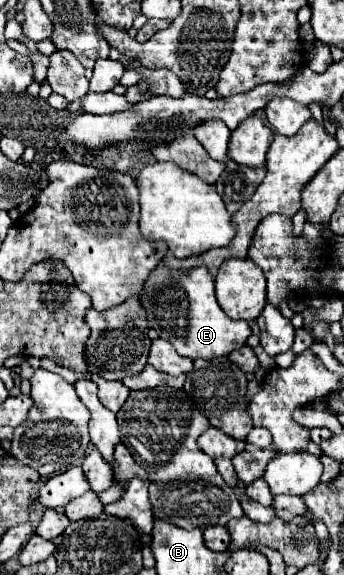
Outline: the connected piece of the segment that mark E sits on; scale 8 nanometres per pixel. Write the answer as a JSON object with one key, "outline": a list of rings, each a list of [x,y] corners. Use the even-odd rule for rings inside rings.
{"outline":[[[157,265],[153,273],[147,277],[143,293],[141,293],[141,303],[143,309],[147,311],[147,321],[149,327],[159,333],[159,337],[171,341],[171,345],[177,349],[179,355],[189,357],[189,359],[215,359],[229,355],[231,351],[243,347],[251,335],[251,327],[247,321],[235,321],[223,313],[215,299],[215,289],[213,289],[213,277],[205,267],[195,267],[189,273],[173,273],[165,265]]]}

